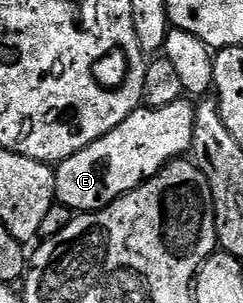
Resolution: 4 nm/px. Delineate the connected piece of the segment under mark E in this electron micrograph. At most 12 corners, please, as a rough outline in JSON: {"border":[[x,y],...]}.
{"border":[[195,105],[135,110],[55,167],[56,202],[109,206],[192,149]]}

